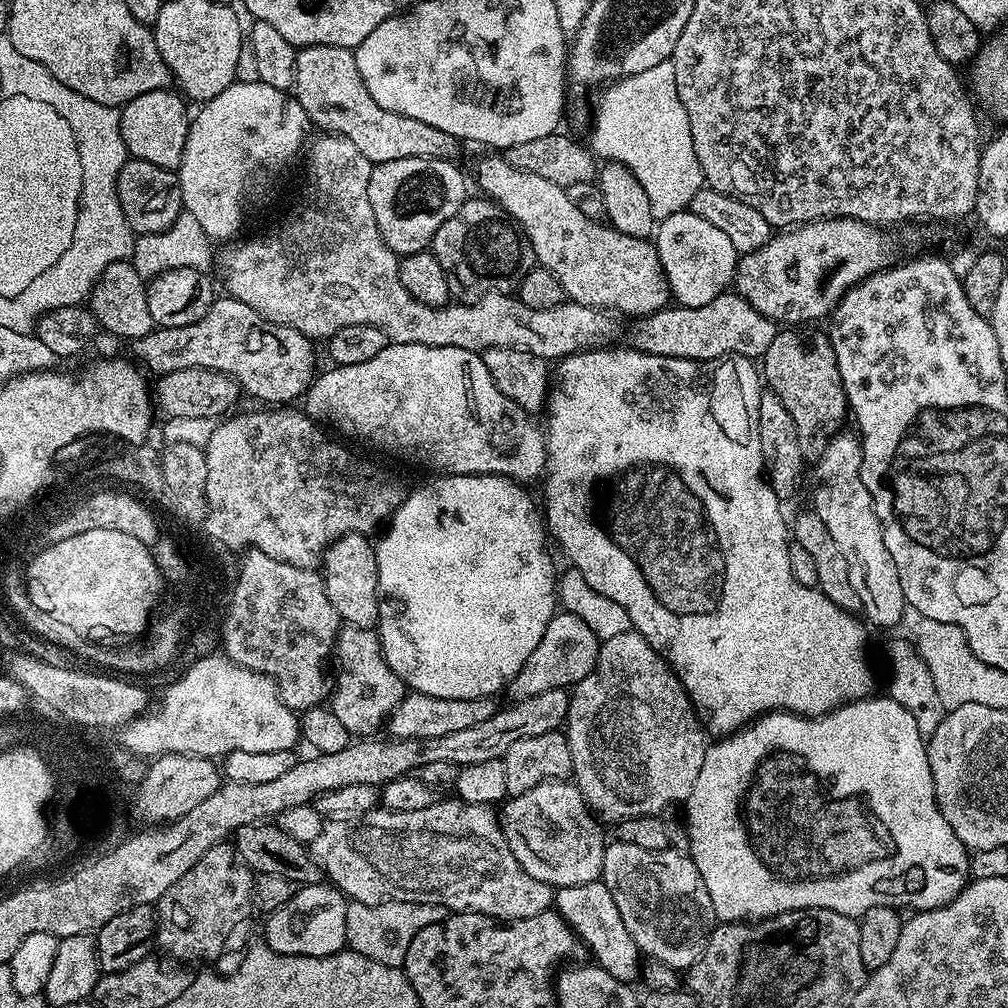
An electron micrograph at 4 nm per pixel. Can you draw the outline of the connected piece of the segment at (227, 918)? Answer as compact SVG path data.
M225 842L206 850L206 854L202 854L202 858L198 858L198 862L194 862L194 866L156 901L154 944L164 951L161 953L165 957L176 962L216 960L227 952L239 953L249 943L254 913L254 873L230 845Z

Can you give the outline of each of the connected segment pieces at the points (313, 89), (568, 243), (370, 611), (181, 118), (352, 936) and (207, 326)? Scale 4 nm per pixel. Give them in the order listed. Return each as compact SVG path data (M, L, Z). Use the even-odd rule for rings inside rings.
M310 46L299 49L294 66L294 82L291 91L296 101L306 110L309 121L320 127L324 134L341 136L354 144L373 166L382 162L398 162L398 158L426 158L428 160L455 161L456 151L462 148L461 141L455 136L446 134L446 130L438 130L438 126L430 126L426 122L418 122L418 118L406 118L406 114L394 114L394 110L382 110L374 98L370 98L370 90L362 82L362 74L358 74L358 62L355 51L342 46Z
M488 155L492 156L484 156L476 164L477 186L487 199L504 209L505 216L515 221L534 250L536 264L562 282L564 295L571 303L616 308L628 318L648 316L669 307L667 278L651 239L634 238L600 220L591 220L570 202L567 188L538 178L538 174L514 170L503 155Z
M351 532L335 540L323 554L322 575L326 586L326 598L330 598L330 606L338 610L341 621L345 625L353 624L359 628L370 629L377 627L380 619L378 566L376 565L376 549L367 535Z
M163 88L150 94L138 94L138 98L134 98L119 109L122 142L125 143L129 157L154 162L154 166L163 168L173 170L180 168L182 152L188 137L190 112L184 109L185 101L175 91L173 92Z
M353 900L346 910L347 947L366 958L374 958L374 962L382 962L382 966L403 969L406 950L410 950L414 934L426 930L426 926L434 926L434 922L442 922L449 914L441 904L411 904L397 900L385 904L363 904Z
M227 294L221 297L221 300L220 297L213 299L210 310L206 310L206 314L198 318L198 322L190 322L190 326L156 328L140 340L131 341L130 348L137 356L135 359L149 373L152 371L156 372L155 374L191 368L205 368L221 372L240 386L241 393L248 395L249 392L254 399L261 400L264 403L261 405L264 406L288 406L293 403L291 400L299 401L318 375L316 352L312 349L313 341L290 326L264 320L250 306L246 306L246 302L235 300Z

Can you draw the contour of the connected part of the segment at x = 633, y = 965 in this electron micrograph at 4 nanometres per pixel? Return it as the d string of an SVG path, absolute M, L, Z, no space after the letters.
M603 879L586 882L578 886L557 888L554 892L554 908L566 921L581 945L592 951L595 963L606 974L618 978L623 984L631 985L632 979L642 972L642 953L640 947L630 938L630 930L626 930L626 922L622 922L622 914L618 914L618 906L610 890L606 890Z

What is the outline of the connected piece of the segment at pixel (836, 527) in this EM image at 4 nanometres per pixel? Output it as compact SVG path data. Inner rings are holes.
M844 430L836 435L814 461L813 468L816 469L812 476L816 481L812 484L810 508L822 518L826 530L830 530L834 543L846 558L850 586L854 586L858 594L863 615L868 615L867 623L892 628L906 613L902 578L898 578L898 566L894 566L890 550L886 550L886 538L882 538L882 526L870 490L866 490L866 482L862 482L863 457L860 441L853 433L851 436L848 430Z

